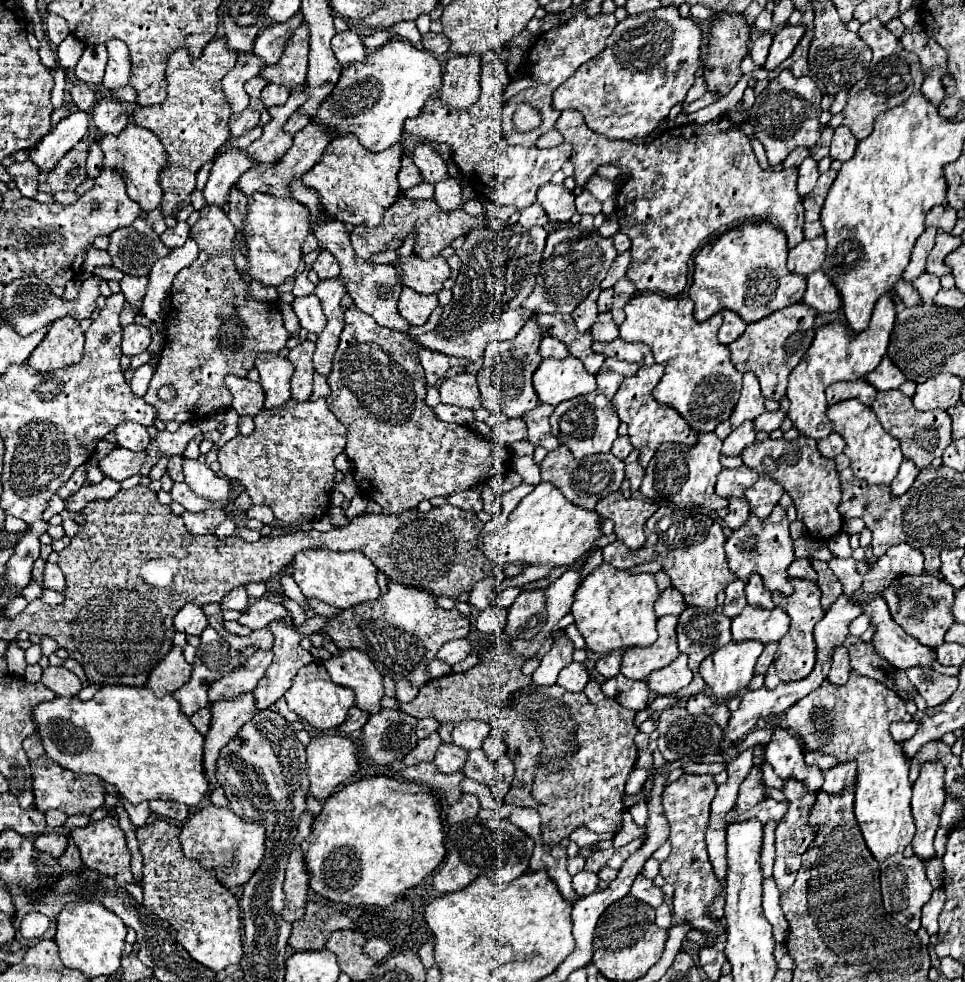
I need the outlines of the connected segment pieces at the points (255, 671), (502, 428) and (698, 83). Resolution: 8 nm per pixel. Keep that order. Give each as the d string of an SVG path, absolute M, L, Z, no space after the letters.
M258 650L254 656L248 658L248 662L230 674L226 674L222 680L212 684L208 690L210 702L216 702L220 698L238 696L240 692L252 692L260 678L264 678L264 672L272 664L272 650Z
M522 418L506 420L504 424L500 424L492 430L492 440L500 446L510 446L510 444L524 440L524 438L526 438L526 424Z
M696 76L696 80L694 80L694 86L688 90L688 96L684 98L684 106L686 104L690 104L690 102L694 102L694 100L698 100L698 98L702 98L706 94L706 82L704 82L704 78L702 76Z

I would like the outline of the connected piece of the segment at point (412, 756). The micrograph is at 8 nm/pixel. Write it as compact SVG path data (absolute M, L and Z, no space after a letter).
M434 732L434 734L430 734L428 738L424 738L424 740L420 740L420 742L416 744L416 748L404 758L404 764L406 764L406 766L416 766L416 764L422 762L422 760L432 762L434 756L436 756L438 746L440 746L440 736L438 736L438 732Z

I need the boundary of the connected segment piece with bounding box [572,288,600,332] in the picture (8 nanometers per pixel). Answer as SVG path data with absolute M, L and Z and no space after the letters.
M594 288L594 290L576 306L576 310L572 312L572 318L574 318L574 324L576 324L578 332L588 332L590 326L596 322L596 316L598 316L598 310L596 310L598 294L600 294L600 288Z

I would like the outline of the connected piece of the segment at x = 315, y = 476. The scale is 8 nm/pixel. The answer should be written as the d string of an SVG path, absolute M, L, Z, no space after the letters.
M294 398L288 400L284 406L268 412L260 410L254 416L254 432L250 436L238 434L234 440L226 442L218 452L220 470L228 478L236 478L246 486L246 492L250 494L254 504L266 504L274 512L274 518L292 524L292 522L312 522L314 518L320 518L328 512L328 500L332 494L332 482L334 482L334 458L346 448L346 428L344 424L328 410L326 400L306 400L296 402Z

